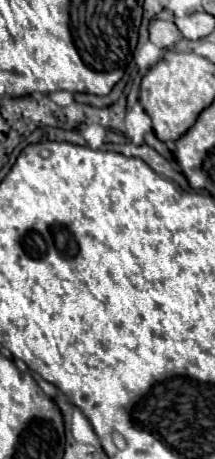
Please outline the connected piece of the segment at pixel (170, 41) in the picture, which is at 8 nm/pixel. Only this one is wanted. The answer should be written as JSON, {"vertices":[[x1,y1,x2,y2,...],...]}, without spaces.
{"vertices":[[155,20,149,24,149,40,159,48,173,48,181,38,181,32,171,20]]}

